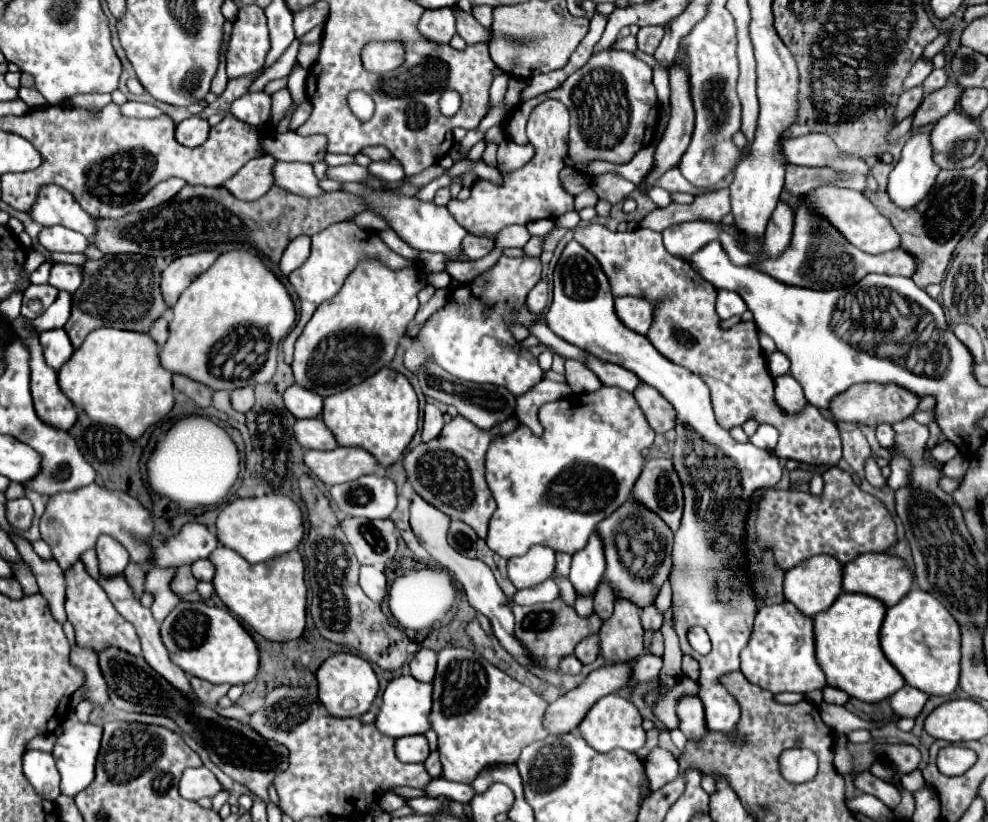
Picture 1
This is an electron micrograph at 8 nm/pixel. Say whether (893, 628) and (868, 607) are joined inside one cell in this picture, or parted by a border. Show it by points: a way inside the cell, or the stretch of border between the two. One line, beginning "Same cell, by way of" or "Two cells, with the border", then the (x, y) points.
Two cells, with the border (887, 608), (881, 628), (880, 643), (884, 655), (902, 674), (906, 684)

